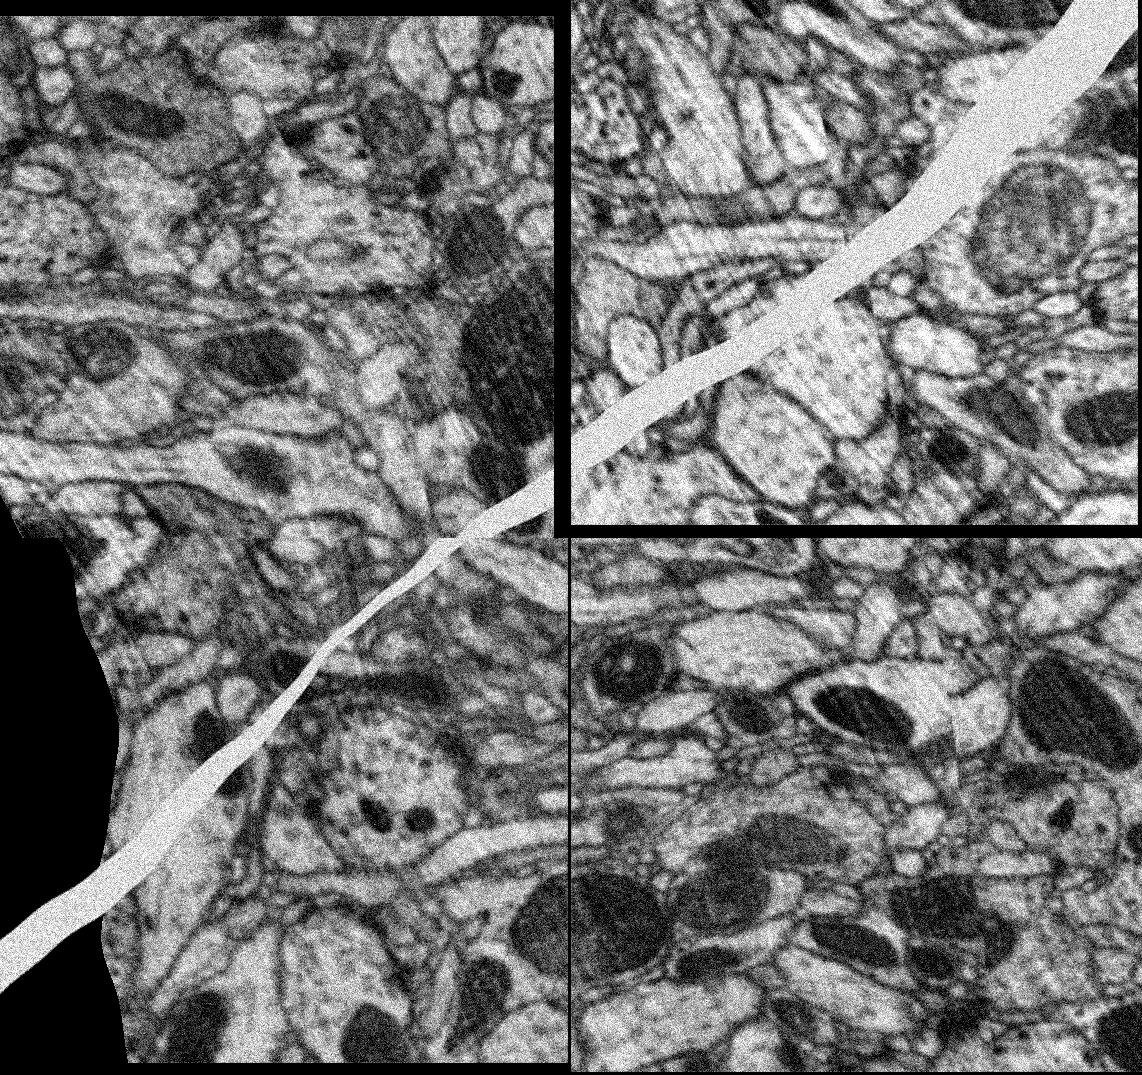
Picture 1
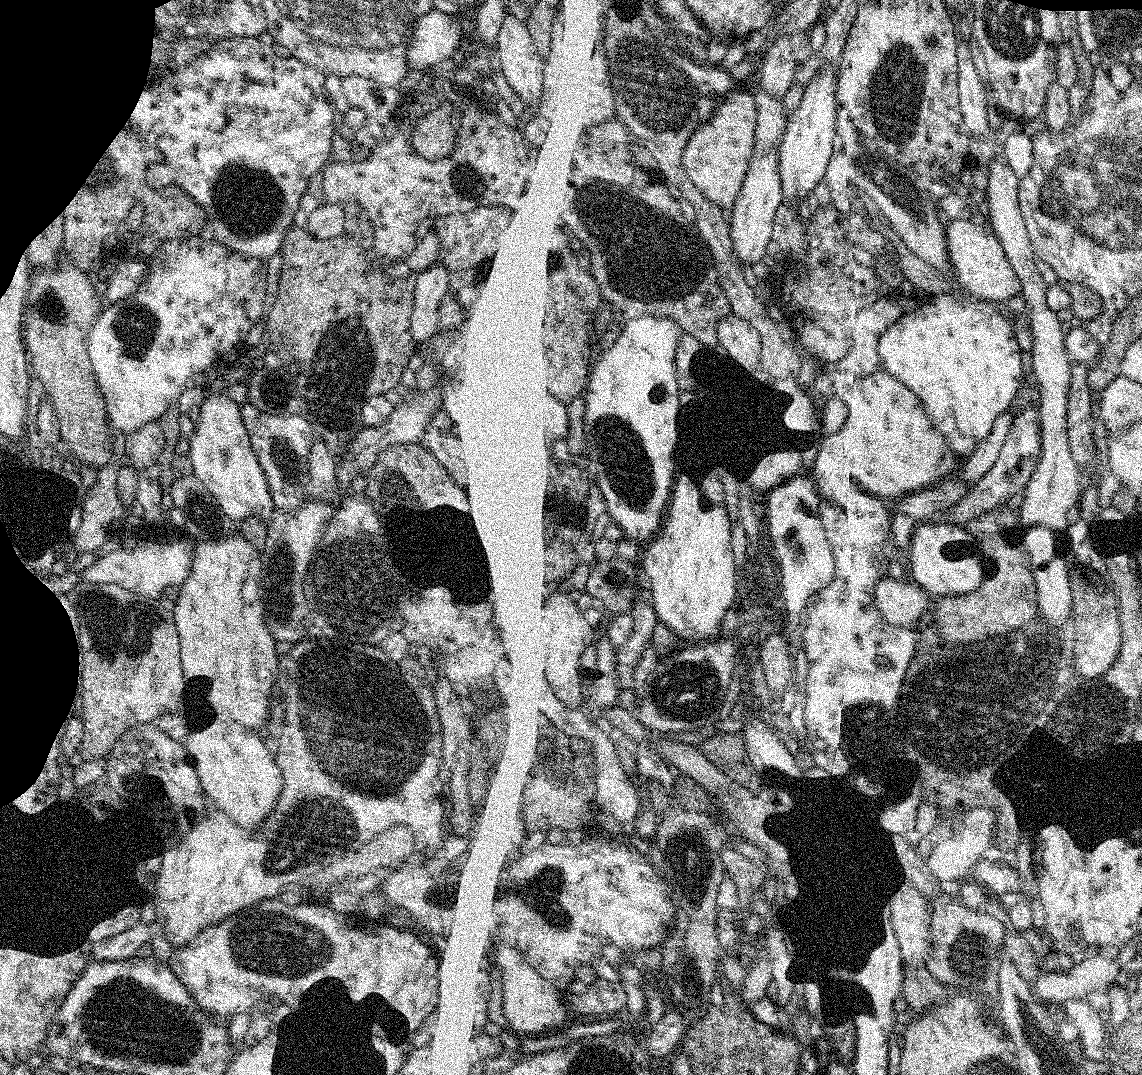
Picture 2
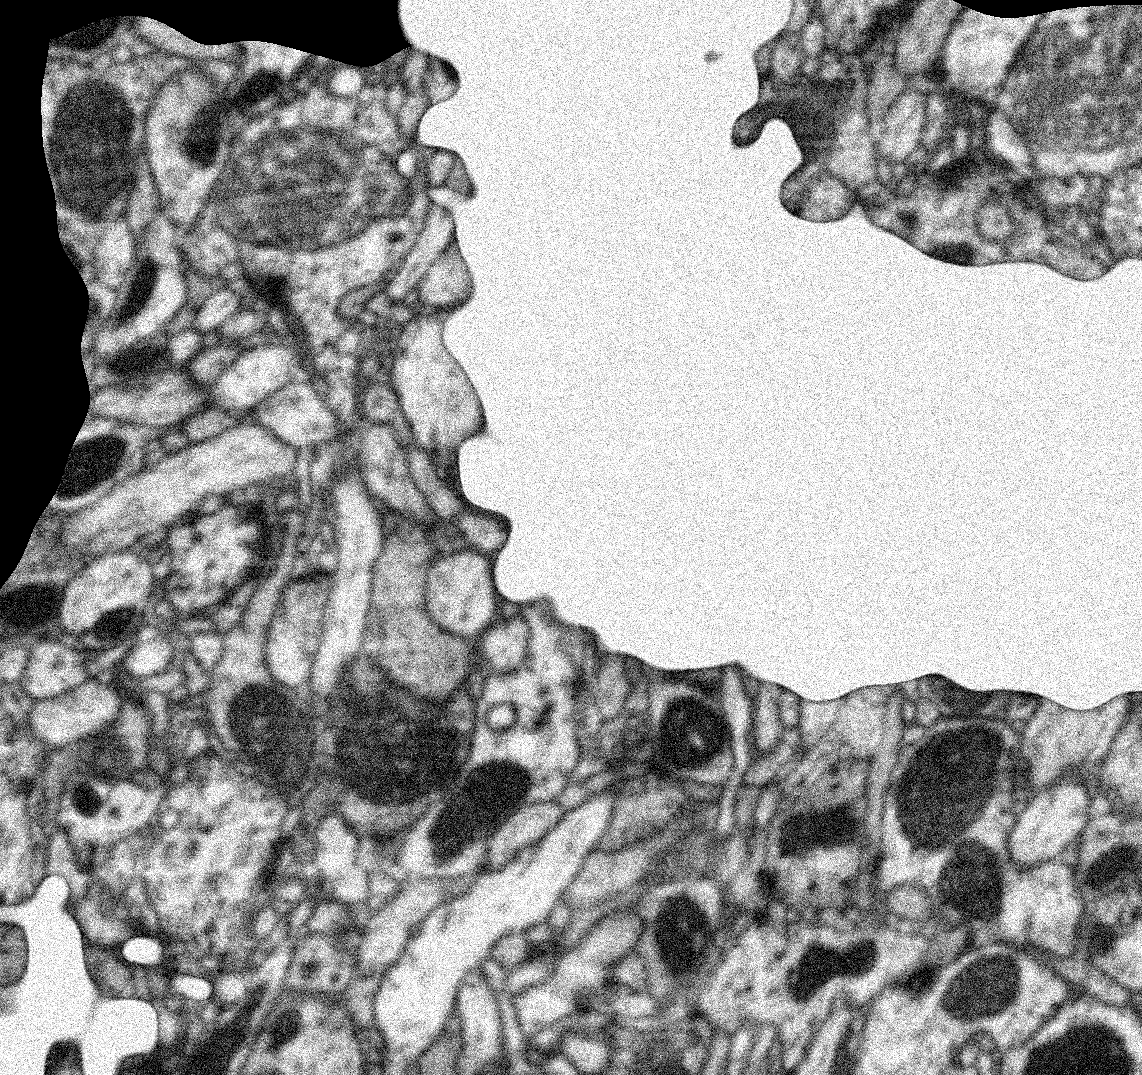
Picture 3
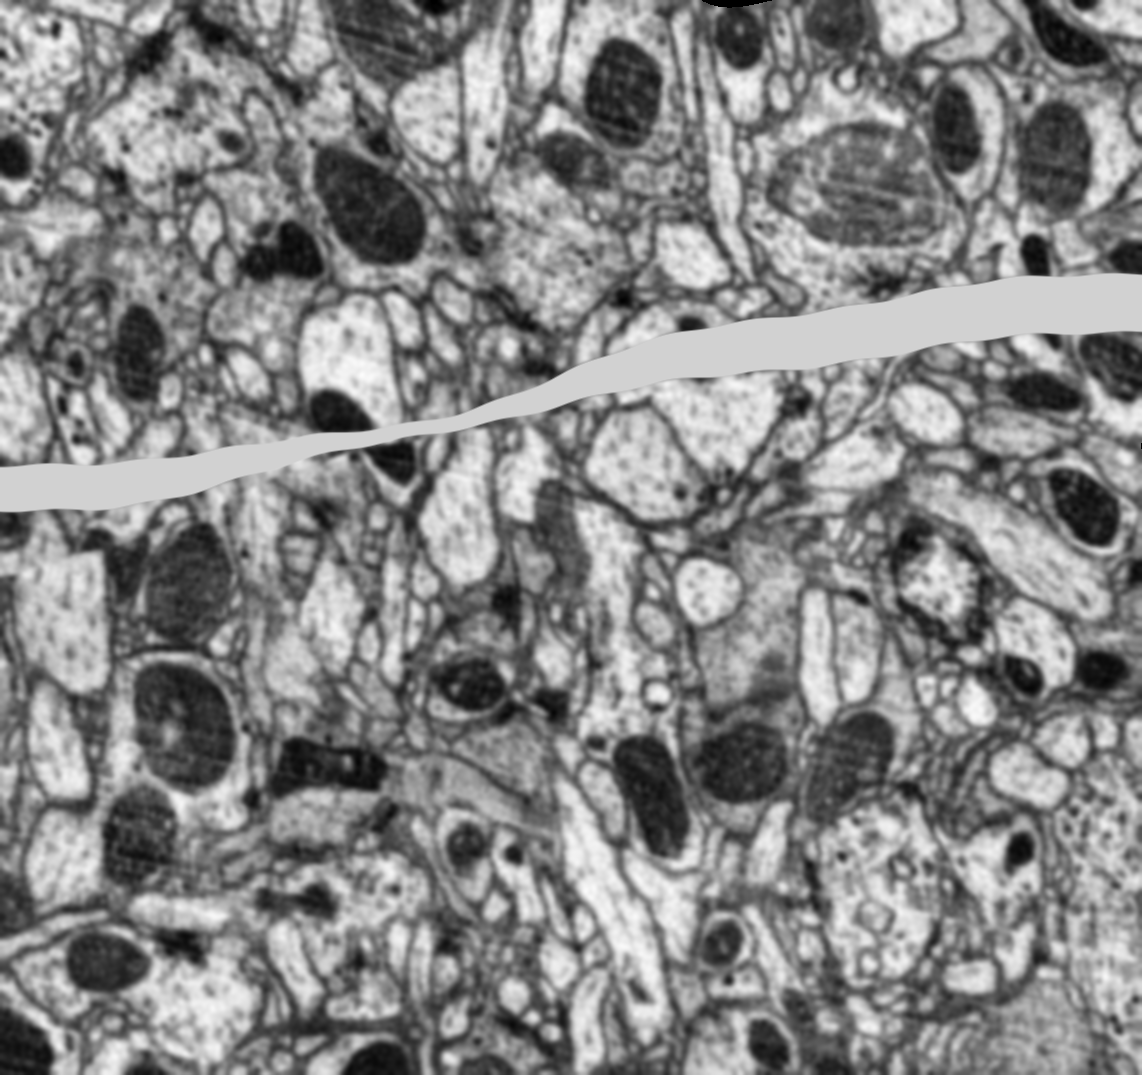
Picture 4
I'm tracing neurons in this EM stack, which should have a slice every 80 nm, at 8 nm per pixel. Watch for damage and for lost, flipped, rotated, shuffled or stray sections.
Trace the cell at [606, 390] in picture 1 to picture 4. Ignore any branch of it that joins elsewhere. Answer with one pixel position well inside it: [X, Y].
[651, 618]

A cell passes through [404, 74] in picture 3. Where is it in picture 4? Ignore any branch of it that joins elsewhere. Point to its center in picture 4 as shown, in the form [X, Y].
[786, 45]

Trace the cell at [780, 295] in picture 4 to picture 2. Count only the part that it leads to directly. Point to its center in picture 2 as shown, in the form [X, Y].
[1087, 305]

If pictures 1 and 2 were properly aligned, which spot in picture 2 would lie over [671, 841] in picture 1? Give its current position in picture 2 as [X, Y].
[442, 646]

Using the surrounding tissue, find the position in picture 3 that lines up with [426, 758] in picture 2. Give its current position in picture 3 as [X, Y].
[894, 820]

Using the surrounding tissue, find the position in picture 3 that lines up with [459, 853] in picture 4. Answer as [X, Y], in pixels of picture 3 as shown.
[686, 934]

